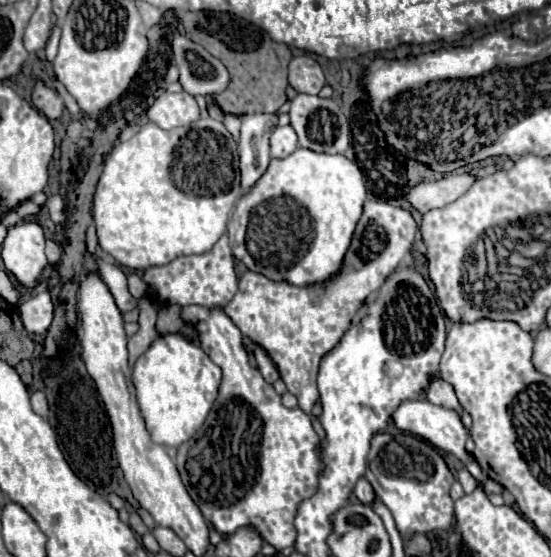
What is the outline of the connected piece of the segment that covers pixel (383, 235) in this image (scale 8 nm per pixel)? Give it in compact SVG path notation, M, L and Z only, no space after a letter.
M366 201L342 267L332 279L318 285L296 287L288 281L272 281L254 271L242 273L238 291L224 311L242 335L266 349L288 391L296 395L298 407L304 413L310 415L314 403L320 399L316 377L322 355L338 343L358 311L364 307L366 299L382 287L390 271L400 267L412 249L416 231L418 225L406 209L392 207L382 201Z

